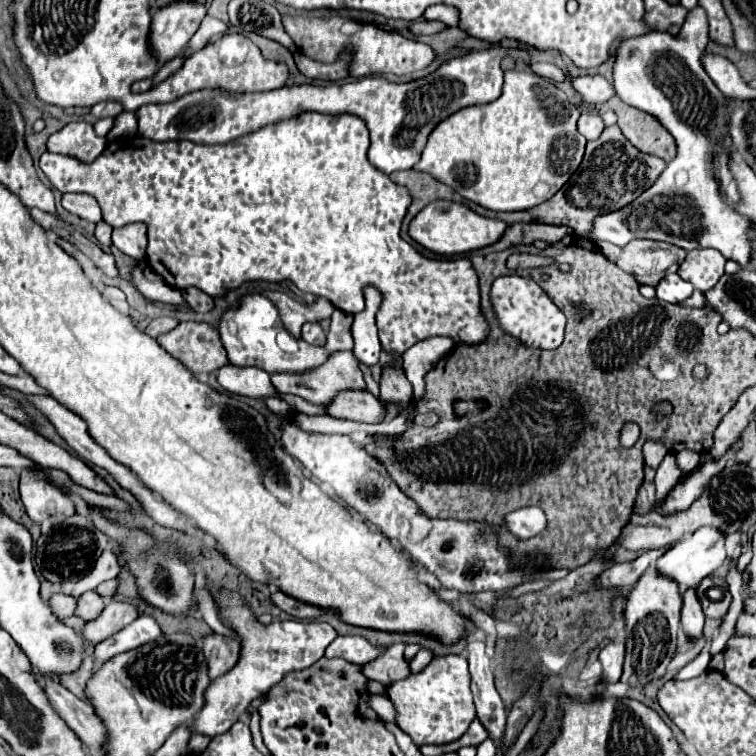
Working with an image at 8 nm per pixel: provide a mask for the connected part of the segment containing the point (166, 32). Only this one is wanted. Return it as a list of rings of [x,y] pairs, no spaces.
[[[175,1],[175,5],[153,13],[149,49],[161,65],[183,53],[203,17],[205,7],[195,5],[193,1]]]

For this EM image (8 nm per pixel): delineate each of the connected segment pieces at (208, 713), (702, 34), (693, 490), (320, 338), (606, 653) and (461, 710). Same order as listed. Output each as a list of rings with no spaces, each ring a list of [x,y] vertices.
[[[219,591],[215,597],[225,621],[233,625],[233,629],[241,637],[241,659],[239,667],[235,667],[227,677],[219,677],[219,681],[211,683],[205,691],[205,705],[199,711],[199,715],[191,721],[191,733],[201,735],[221,735],[227,729],[231,729],[233,723],[239,721],[239,717],[245,713],[249,703],[265,693],[269,687],[277,685],[287,673],[307,669],[315,661],[319,661],[325,655],[325,649],[329,643],[337,637],[337,631],[329,623],[303,623],[303,621],[273,621],[271,625],[263,627],[245,605],[243,597],[229,591]]]
[[[701,7],[687,13],[687,19],[677,35],[667,31],[649,31],[641,37],[621,41],[613,63],[615,93],[627,105],[643,109],[663,121],[677,141],[677,157],[633,203],[605,215],[597,215],[585,235],[591,243],[609,241],[623,247],[631,239],[643,237],[667,241],[683,247],[685,251],[695,247],[713,247],[721,251],[723,257],[733,259],[739,265],[747,265],[753,257],[751,245],[747,245],[751,239],[747,233],[747,221],[743,221],[743,217],[725,203],[719,193],[719,183],[711,175],[713,153],[723,153],[725,97],[701,65],[707,41],[709,23]]]
[[[727,457],[723,459],[715,459],[715,461],[707,461],[699,471],[695,471],[683,485],[677,485],[663,501],[661,511],[663,513],[673,513],[673,511],[681,511],[687,509],[695,497],[699,497],[699,493],[703,491],[703,487],[707,485],[707,481],[711,479],[711,475],[719,473],[725,467]]]
[[[305,323],[303,331],[301,331],[301,339],[311,343],[311,345],[325,345],[325,331],[321,331],[319,323]]]
[[[609,643],[607,647],[601,649],[601,653],[599,653],[599,661],[603,665],[601,681],[605,685],[609,685],[613,681],[619,681],[621,665],[623,665],[623,653],[625,653],[625,647],[619,645],[619,643]]]
[[[441,655],[435,657],[417,675],[391,683],[387,687],[387,697],[395,707],[395,723],[405,731],[415,745],[443,745],[459,739],[469,723],[475,719],[475,705],[469,691],[469,671],[467,659],[461,655]]]

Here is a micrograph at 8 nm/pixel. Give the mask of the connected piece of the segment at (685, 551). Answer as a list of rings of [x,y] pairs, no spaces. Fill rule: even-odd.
[[[701,527],[693,535],[681,539],[679,543],[675,543],[663,557],[659,557],[657,559],[657,571],[663,577],[673,579],[681,589],[685,589],[685,587],[695,587],[703,577],[715,573],[723,565],[725,559],[727,559],[725,535],[719,533],[717,529]]]

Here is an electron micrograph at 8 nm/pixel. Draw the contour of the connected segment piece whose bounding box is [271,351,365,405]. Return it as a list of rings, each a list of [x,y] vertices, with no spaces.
[[[335,351],[327,357],[323,365],[309,369],[305,373],[275,373],[271,375],[271,383],[279,393],[299,395],[315,405],[327,405],[341,389],[365,389],[363,373],[359,371],[359,361],[353,357],[353,351]]]

